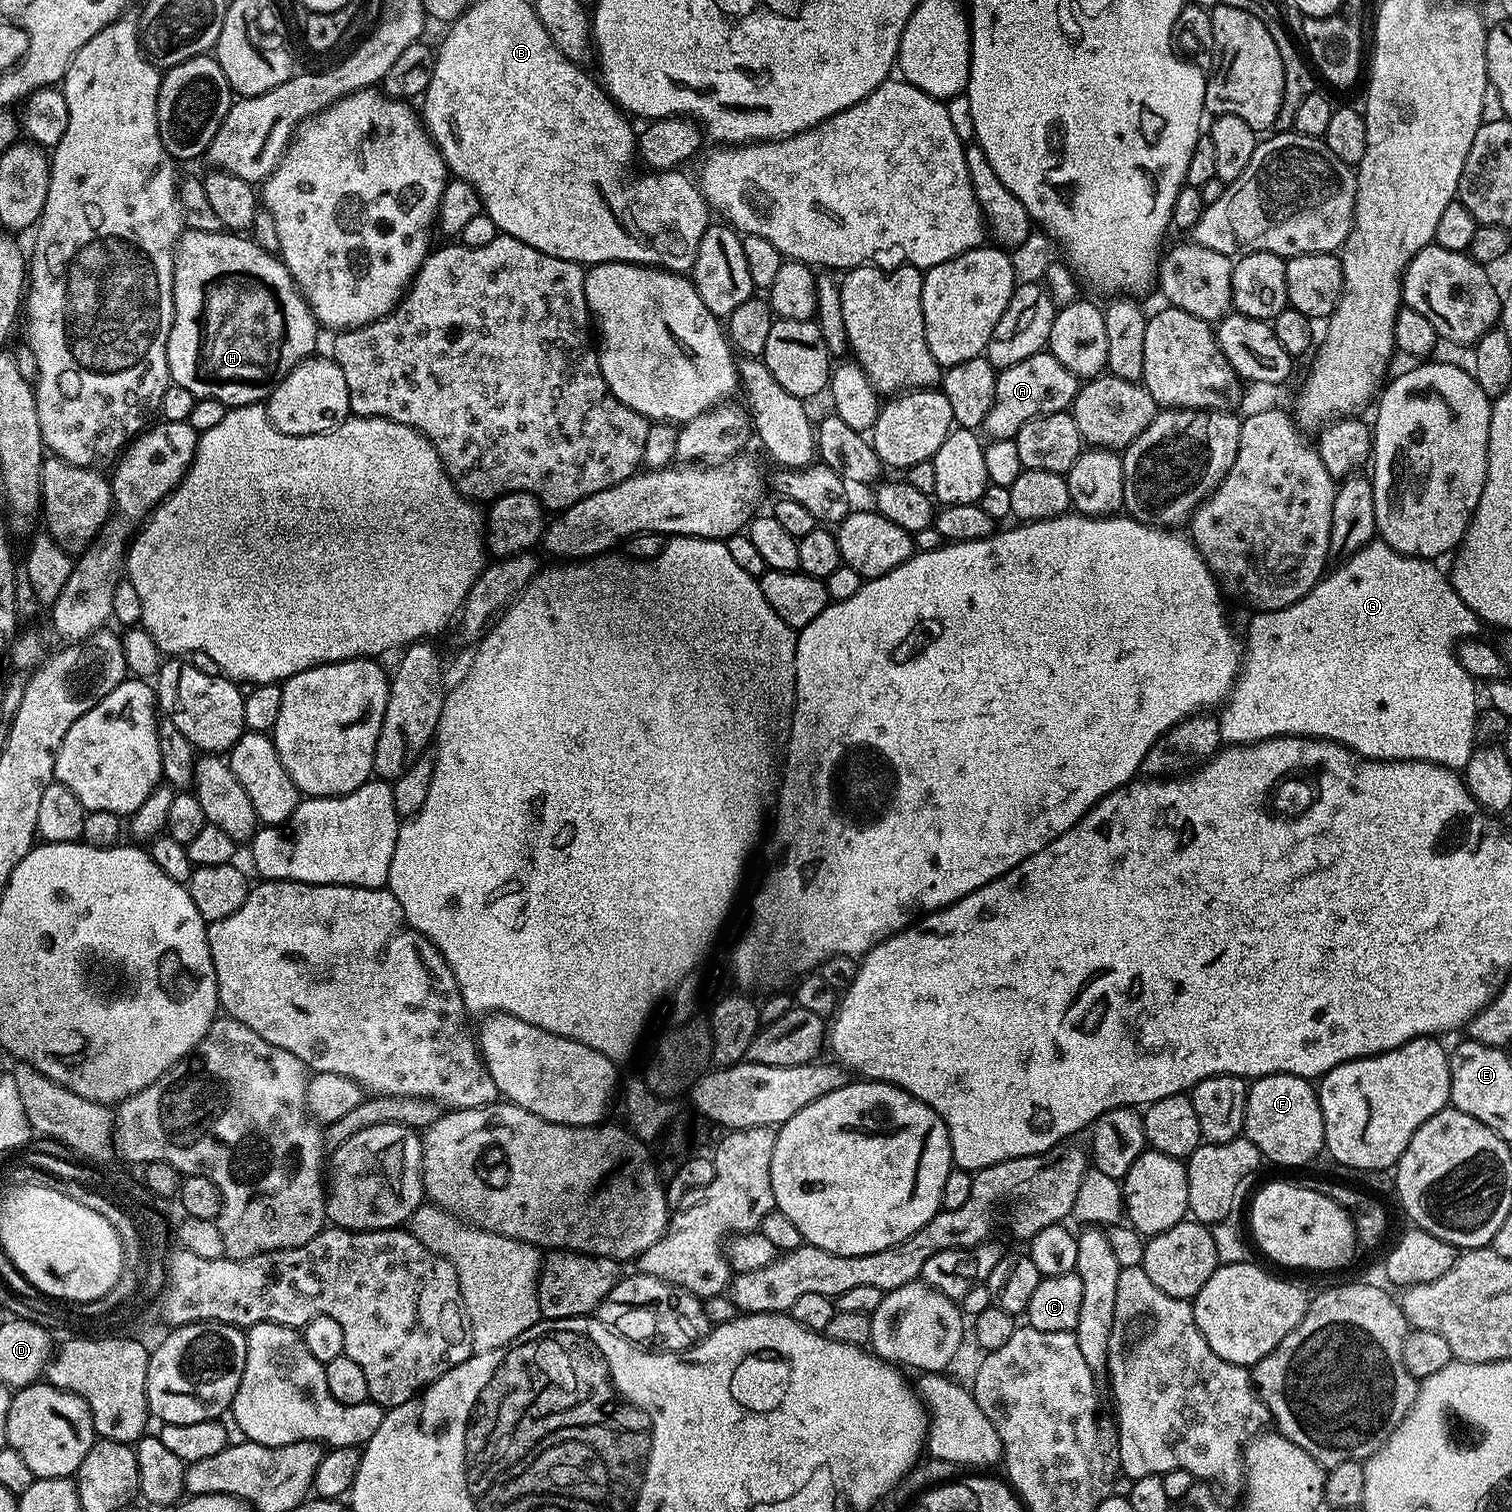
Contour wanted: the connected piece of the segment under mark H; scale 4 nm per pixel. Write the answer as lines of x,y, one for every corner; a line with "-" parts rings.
188,230
181,235
176,246
172,270
172,329
168,339
168,375
171,383
186,386
186,390
190,390
190,394
194,394
199,399
217,400
228,408
241,408
247,404
267,401
276,384
282,382
282,378
286,378
286,374
294,370
296,364
301,364
317,351
316,328
318,329
318,321
316,315
312,313
311,304
304,299
304,293
296,287
296,281
292,279
279,255
267,252
265,248
256,244
255,239
247,235
233,234
228,230
223,232

